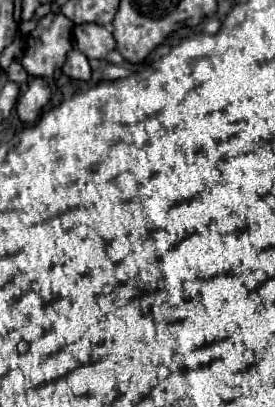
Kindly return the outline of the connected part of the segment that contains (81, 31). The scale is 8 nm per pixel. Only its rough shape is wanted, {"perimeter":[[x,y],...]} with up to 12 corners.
{"perimeter":[[96,23],[74,27],[76,47],[88,59],[104,59],[116,41]]}

